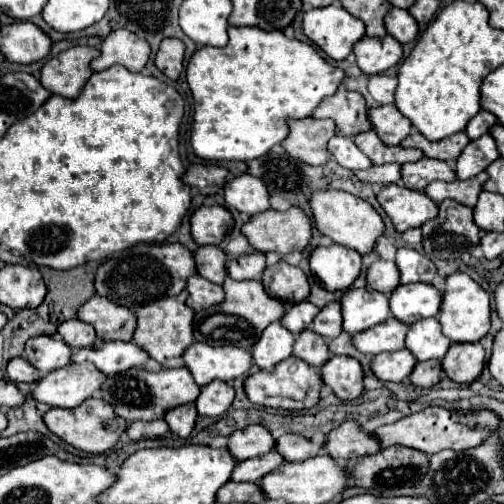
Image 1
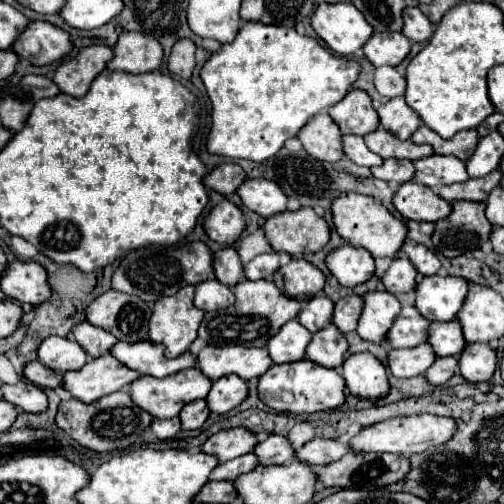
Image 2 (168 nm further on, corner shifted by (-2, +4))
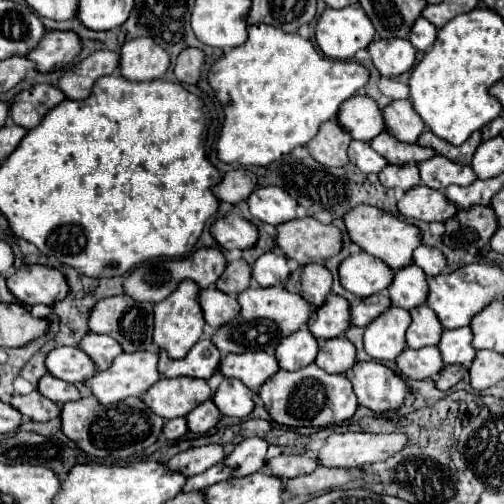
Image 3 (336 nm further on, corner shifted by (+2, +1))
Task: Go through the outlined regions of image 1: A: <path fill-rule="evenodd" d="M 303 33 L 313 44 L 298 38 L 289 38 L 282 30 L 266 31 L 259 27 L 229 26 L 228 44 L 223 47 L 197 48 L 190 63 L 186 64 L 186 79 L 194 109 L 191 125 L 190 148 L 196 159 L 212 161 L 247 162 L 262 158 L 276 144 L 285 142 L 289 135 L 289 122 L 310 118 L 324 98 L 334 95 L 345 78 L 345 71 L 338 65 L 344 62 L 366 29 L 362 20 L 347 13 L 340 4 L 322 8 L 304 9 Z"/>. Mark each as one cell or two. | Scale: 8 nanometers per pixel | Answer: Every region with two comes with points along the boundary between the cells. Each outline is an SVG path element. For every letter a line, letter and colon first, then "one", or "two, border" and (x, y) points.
A: two, border (312, 44), (329, 60), (337, 63)

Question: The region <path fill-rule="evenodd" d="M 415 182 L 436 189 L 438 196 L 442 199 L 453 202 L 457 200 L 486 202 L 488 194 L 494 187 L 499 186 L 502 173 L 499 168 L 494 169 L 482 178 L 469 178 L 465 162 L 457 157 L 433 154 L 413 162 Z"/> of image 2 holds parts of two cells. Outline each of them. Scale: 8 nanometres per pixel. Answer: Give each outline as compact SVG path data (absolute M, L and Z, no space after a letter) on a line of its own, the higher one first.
M433 154L417 159L413 164L413 180L433 189L452 183L463 183L469 178L465 162L454 156Z
M496 168L482 178L468 178L463 183L439 186L436 192L438 196L449 202L457 200L486 202L490 191L499 186L501 178L502 173Z

